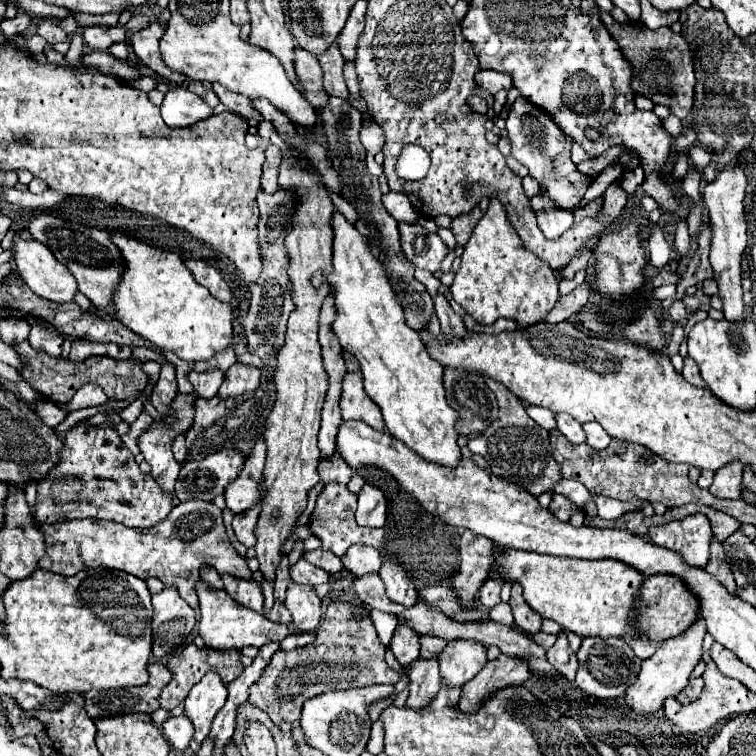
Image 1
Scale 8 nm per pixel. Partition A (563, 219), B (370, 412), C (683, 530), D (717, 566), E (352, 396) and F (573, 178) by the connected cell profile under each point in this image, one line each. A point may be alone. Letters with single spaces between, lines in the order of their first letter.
A
B E
C
D
F

